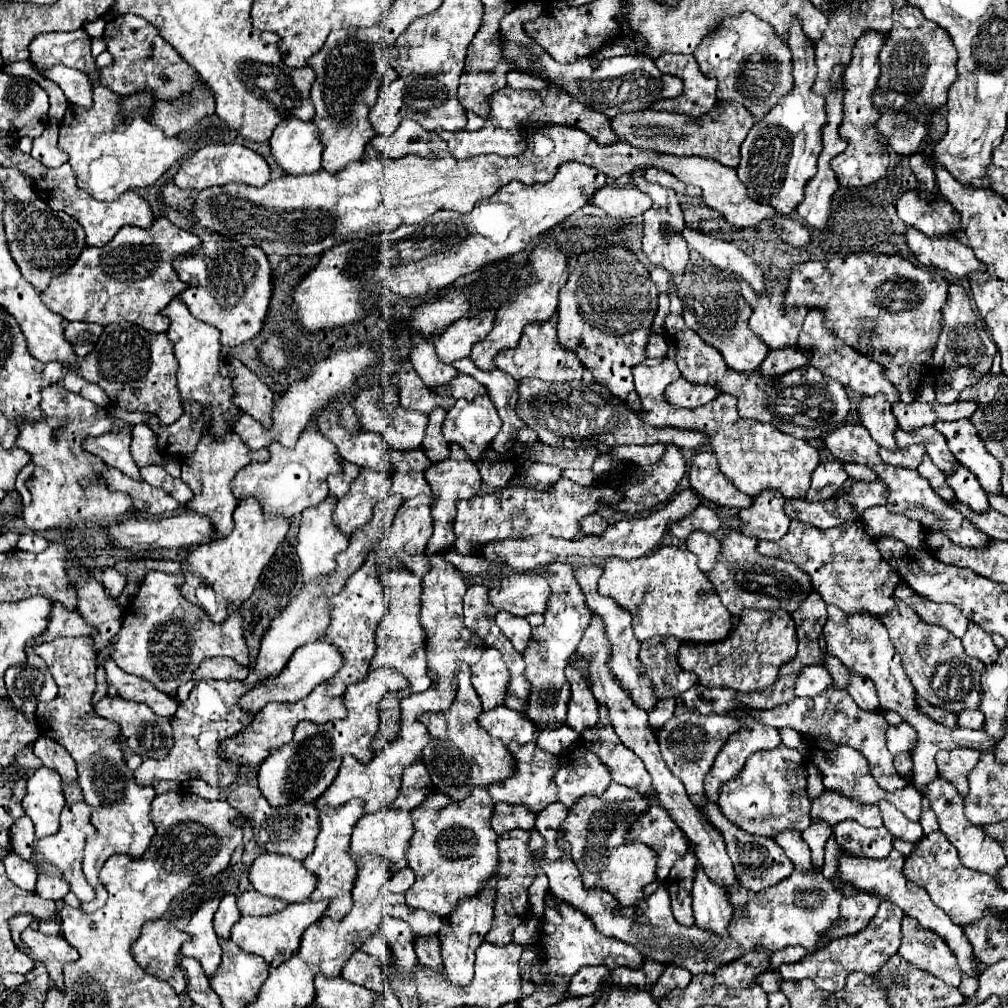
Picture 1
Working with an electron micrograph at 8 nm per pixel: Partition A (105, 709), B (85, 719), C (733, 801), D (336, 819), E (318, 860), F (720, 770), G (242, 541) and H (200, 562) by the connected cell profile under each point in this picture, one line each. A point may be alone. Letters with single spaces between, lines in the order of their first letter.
A
B
C
D E
F
G H

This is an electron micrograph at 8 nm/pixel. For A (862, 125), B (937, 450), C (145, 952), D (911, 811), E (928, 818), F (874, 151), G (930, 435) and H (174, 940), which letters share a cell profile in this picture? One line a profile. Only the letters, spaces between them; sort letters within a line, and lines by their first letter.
A F
B G
C H
D
E

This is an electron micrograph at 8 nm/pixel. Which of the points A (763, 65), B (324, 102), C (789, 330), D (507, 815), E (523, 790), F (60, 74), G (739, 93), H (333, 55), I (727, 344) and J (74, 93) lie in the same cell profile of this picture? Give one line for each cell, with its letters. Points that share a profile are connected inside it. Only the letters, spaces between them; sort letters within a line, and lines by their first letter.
A G
B H
C
D
E
F J
I

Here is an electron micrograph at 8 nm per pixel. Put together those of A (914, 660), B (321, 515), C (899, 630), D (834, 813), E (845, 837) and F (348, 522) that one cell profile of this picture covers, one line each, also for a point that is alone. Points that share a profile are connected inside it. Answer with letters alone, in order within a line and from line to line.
A C
B
D
E
F

